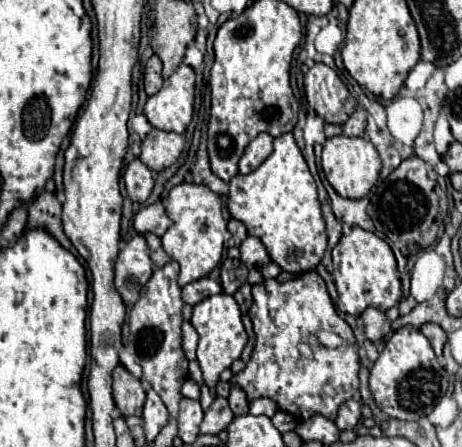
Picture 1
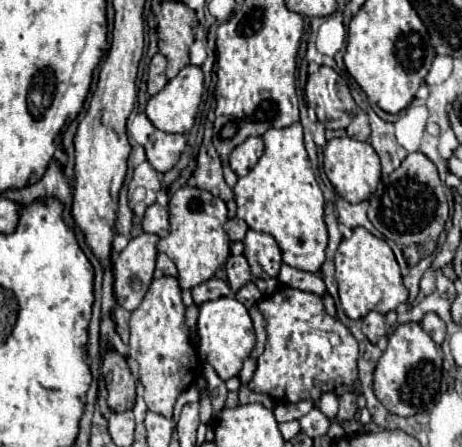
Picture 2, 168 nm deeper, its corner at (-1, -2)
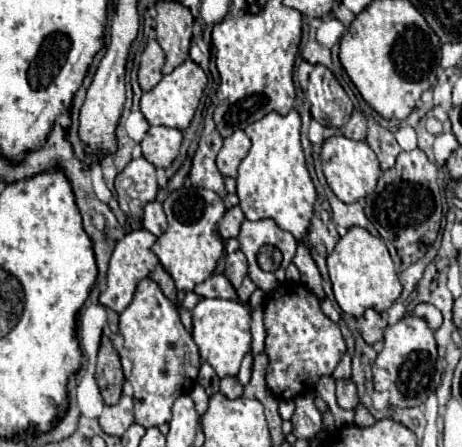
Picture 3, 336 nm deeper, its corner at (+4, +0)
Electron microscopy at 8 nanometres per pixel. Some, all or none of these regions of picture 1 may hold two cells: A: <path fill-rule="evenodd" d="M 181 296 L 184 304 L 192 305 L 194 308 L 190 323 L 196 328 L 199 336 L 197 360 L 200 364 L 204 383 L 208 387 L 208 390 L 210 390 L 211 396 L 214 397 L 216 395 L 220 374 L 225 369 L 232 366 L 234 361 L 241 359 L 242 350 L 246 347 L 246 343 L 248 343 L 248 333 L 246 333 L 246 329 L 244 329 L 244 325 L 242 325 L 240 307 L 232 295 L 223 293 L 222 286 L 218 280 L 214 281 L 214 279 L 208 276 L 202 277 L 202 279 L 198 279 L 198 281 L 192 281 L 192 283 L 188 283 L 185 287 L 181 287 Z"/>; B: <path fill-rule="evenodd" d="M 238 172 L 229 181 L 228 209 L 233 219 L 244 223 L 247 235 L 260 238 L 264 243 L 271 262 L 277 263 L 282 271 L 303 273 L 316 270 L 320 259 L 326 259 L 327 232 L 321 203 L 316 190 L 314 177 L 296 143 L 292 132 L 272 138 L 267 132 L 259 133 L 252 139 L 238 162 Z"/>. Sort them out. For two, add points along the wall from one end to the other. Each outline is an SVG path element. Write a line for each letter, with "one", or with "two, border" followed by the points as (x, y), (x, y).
A: two, border (222, 292), (209, 294), (193, 306)
B: two, border (273, 138), (271, 153), (253, 170), (245, 174), (239, 174)

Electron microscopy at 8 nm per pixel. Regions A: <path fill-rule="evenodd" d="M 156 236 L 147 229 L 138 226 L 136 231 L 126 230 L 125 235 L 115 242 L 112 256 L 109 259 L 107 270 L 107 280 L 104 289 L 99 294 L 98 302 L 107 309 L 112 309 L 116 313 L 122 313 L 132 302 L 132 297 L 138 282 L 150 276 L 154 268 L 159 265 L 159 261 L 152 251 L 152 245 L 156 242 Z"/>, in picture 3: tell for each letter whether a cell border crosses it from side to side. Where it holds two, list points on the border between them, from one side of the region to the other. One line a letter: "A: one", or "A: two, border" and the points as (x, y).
A: one

